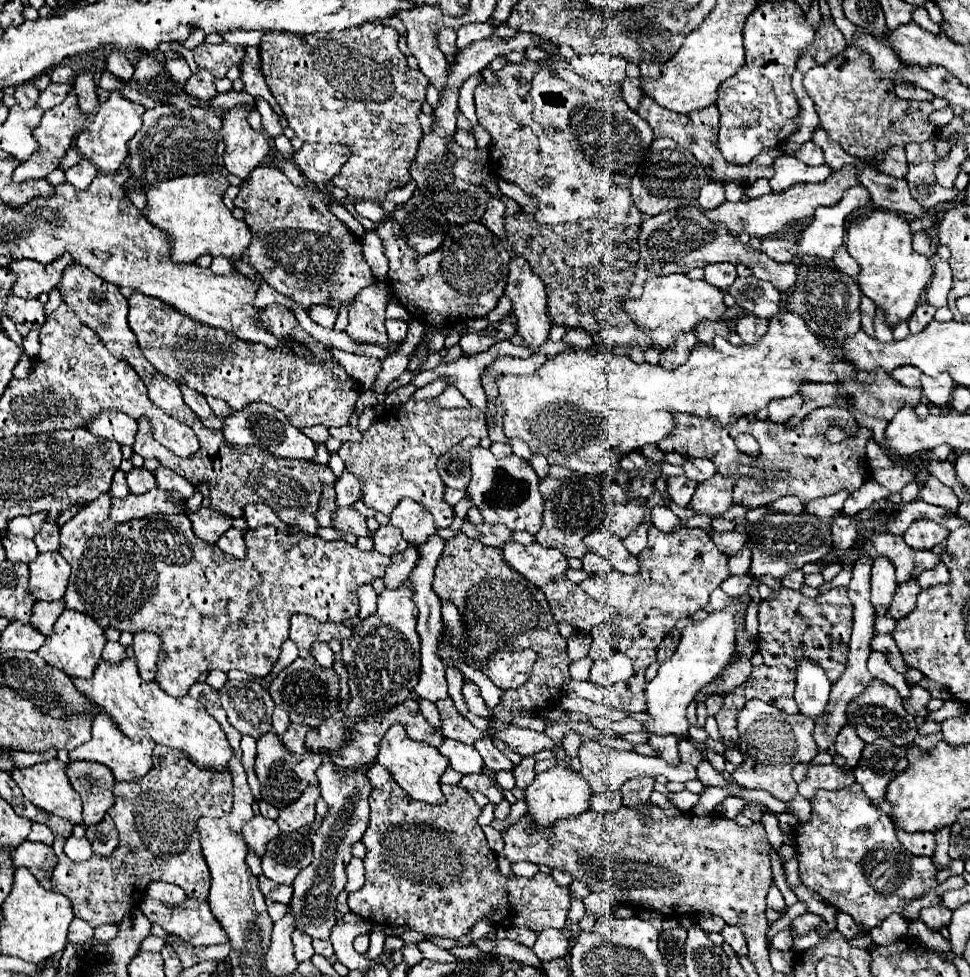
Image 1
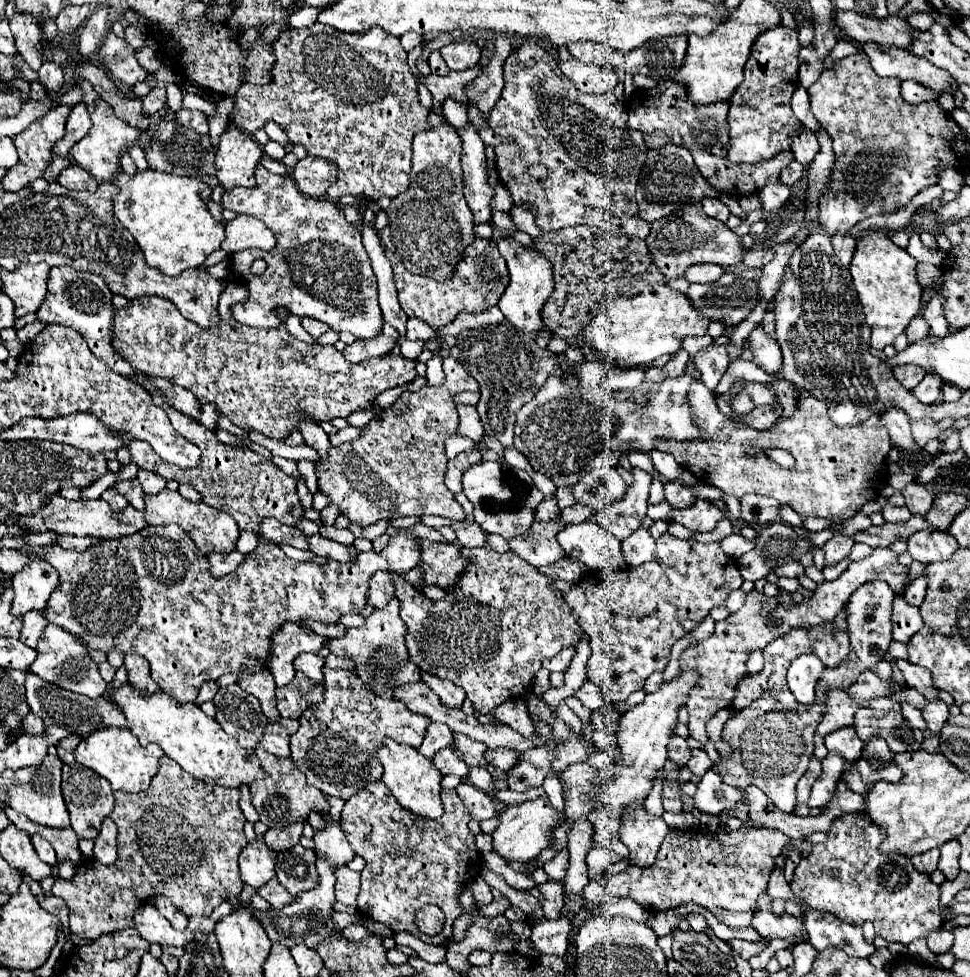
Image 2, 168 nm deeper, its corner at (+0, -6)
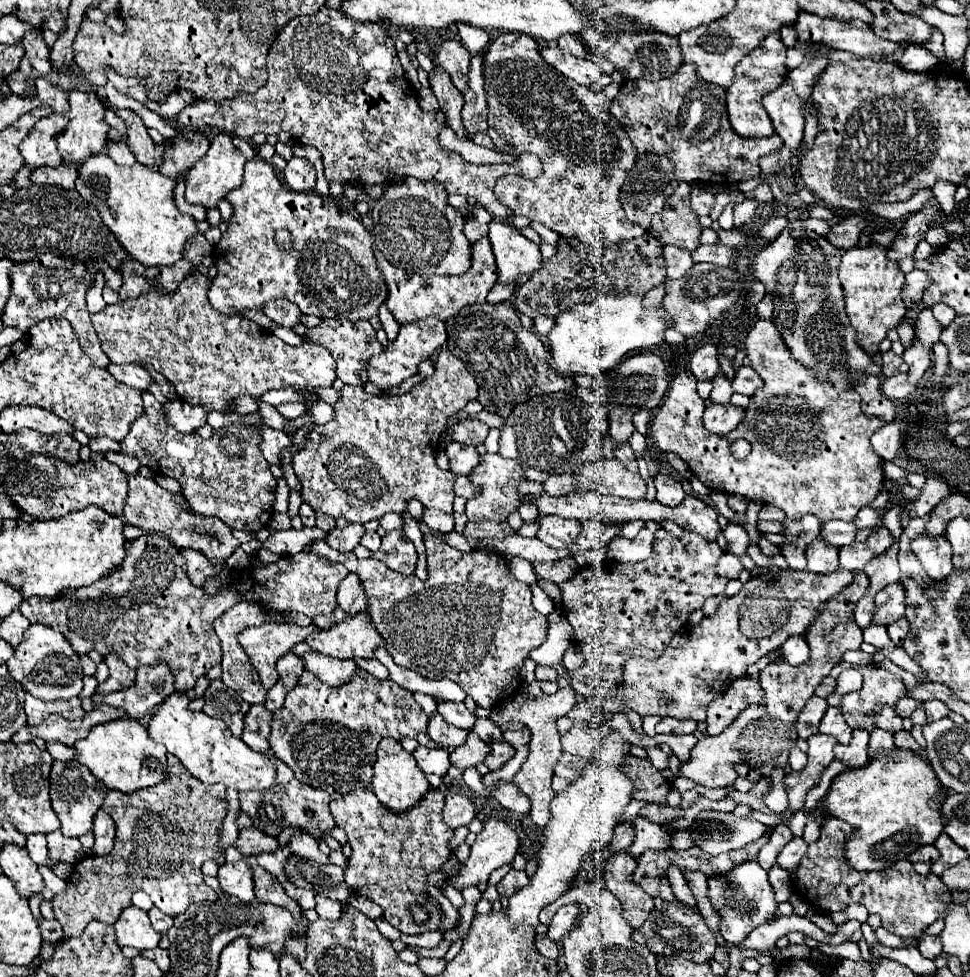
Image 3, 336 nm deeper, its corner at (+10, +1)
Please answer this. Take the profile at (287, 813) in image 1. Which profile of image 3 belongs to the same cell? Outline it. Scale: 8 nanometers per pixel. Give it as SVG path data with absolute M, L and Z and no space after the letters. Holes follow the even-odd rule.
M250 827L250 829L240 831L236 847L240 849L244 857L250 857L250 855L260 855L260 853L272 853L280 847L280 843L278 843L278 837L266 835L258 831L256 827Z

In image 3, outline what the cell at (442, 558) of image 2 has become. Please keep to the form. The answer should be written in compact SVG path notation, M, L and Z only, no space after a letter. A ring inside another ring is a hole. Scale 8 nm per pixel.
M402 529L388 531L386 537L382 539L382 545L378 551L372 553L374 559L384 561L392 571L402 573L404 577L414 575L416 563L418 563L418 553L414 543L404 535Z

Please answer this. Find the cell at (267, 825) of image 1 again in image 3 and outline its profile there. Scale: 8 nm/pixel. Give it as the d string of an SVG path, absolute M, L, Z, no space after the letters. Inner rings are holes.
M246 859L236 863L224 863L218 869L218 881L228 895L236 895L242 901L254 899L254 875Z

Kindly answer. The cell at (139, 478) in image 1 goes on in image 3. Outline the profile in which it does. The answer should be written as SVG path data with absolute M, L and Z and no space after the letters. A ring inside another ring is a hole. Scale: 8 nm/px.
M34 457L26 467L14 469L6 477L2 489L26 515L34 519L60 519L70 511L78 511L88 505L98 505L110 515L122 517L128 495L126 473L106 459L96 463L80 461L78 465L62 465L62 461L50 461L50 457Z

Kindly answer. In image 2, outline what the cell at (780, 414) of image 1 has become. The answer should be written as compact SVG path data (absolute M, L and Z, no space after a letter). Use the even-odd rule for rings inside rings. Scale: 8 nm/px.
M760 406L760 408L754 408L752 412L744 414L744 416L738 416L736 422L740 424L746 424L750 428L756 428L756 430L768 430L774 426L774 422L778 420L778 414L774 412L772 406Z

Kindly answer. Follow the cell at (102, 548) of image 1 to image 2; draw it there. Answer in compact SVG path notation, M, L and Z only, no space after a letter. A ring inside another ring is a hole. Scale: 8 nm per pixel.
M418 523L394 534L382 552L360 552L352 564L326 562L324 566L296 562L276 544L260 538L258 548L244 558L236 572L214 580L210 576L206 556L176 524L146 526L138 534L104 540L104 544L84 552L62 550L60 546L28 546L22 548L22 552L38 554L60 574L60 588L50 596L48 608L44 608L44 618L48 618L50 624L64 628L92 650L108 654L110 648L118 648L122 654L134 652L144 656L150 662L152 680L158 688L174 696L180 704L188 704L196 700L200 686L208 680L216 680L224 674L238 674L244 668L248 672L266 670L270 636L284 622L314 618L324 624L334 624L342 614L358 614L366 606L366 590L374 572L396 570L398 574L404 574L418 564L420 546L412 540L417 538L447 542L438 530Z

